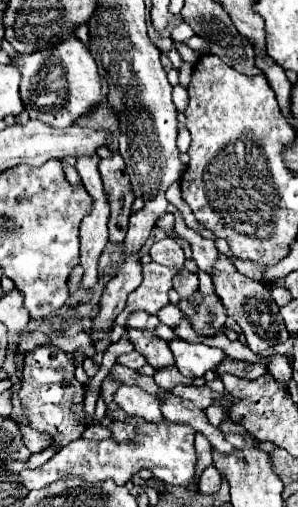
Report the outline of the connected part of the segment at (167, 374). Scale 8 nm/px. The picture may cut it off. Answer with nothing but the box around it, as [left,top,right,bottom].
[154,367,192,391]

